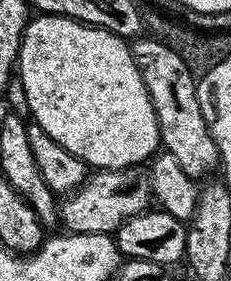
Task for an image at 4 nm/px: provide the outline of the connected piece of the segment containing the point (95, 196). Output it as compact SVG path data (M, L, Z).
M134 167L132 169L98 169L96 171L90 172L88 176L86 176L85 181L80 185L78 189L76 189L73 193L68 194L60 202L59 205L59 221L63 226L66 225L66 230L69 233L90 233L91 235L99 235L100 233L108 233L110 235L116 234L117 228L120 227L123 223L127 223L127 219L131 219L135 215L139 215L140 213L146 212L150 208L151 202L153 201L153 189L149 185L148 176L140 168Z

